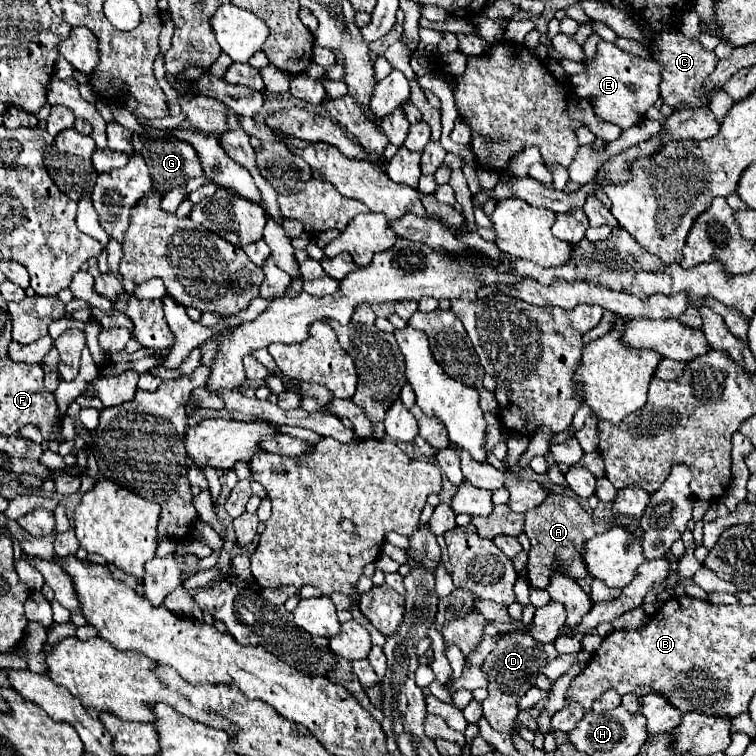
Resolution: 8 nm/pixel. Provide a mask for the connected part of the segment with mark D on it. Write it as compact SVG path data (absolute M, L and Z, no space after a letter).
M507 632L507 634L497 634L495 638L497 638L497 646L483 664L483 670L487 670L487 676L489 676L489 686L487 686L489 696L483 700L483 716L489 720L491 728L511 738L513 736L511 726L519 714L519 700L523 692L529 690L531 674L535 674L537 668L545 666L547 660L553 660L559 654L553 644L535 642L525 632Z

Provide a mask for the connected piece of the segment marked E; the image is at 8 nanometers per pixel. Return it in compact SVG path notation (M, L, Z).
M599 40L597 54L591 62L587 62L587 72L571 76L571 84L577 96L593 102L593 110L597 118L605 122L617 124L621 130L639 124L645 118L647 108L655 104L659 98L659 82L661 82L661 64L653 58L633 56L629 52L619 50L615 44Z

